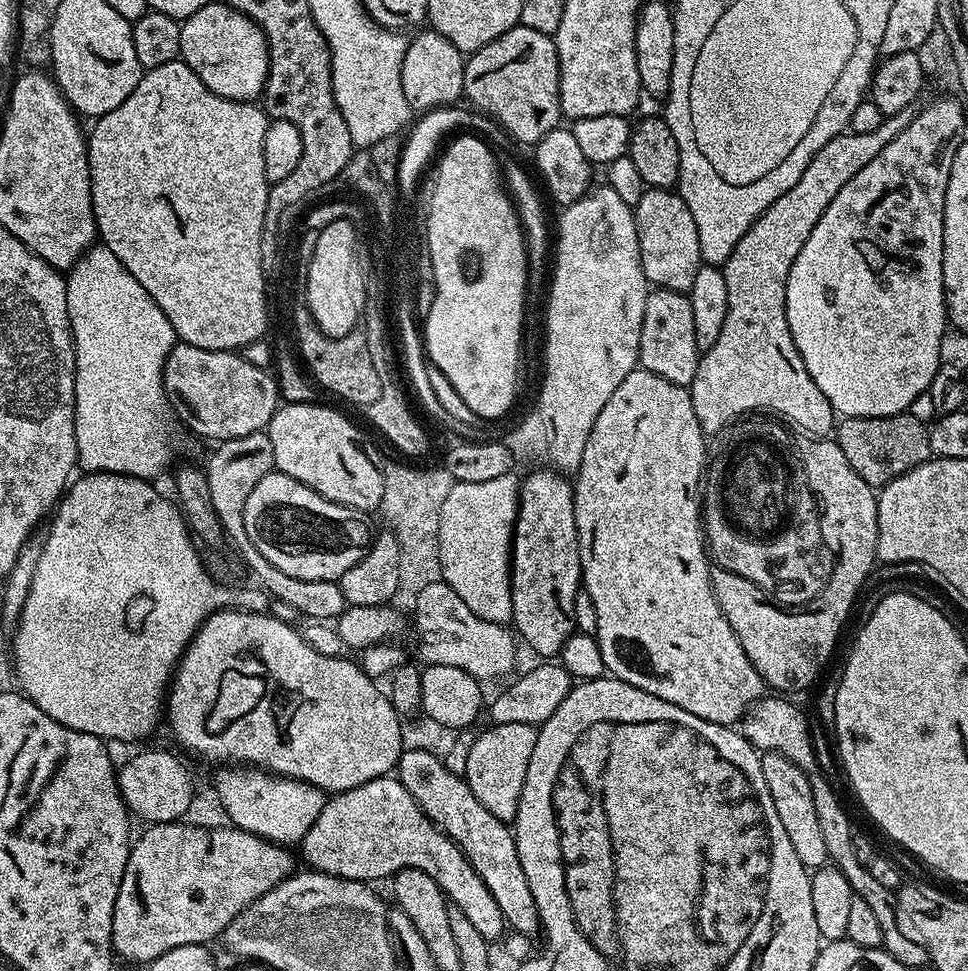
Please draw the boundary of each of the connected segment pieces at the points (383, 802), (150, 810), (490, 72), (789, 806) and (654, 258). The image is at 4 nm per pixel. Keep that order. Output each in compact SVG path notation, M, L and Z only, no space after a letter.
M395 775L379 776L362 786L329 795L322 814L318 814L318 822L304 835L303 848L309 869L347 880L387 881L403 868L422 870L422 874L430 874L438 882L445 896L466 914L482 938L496 942L506 932L502 910L498 910L494 894L486 890L478 870L470 866L460 847L420 809L410 790Z
M140 752L132 756L118 768L120 793L124 805L128 807L133 817L141 816L148 824L170 824L185 819L188 807L192 804L192 780L188 777L188 768L172 752Z
M517 26L506 30L494 42L482 46L482 50L471 53L464 65L464 96L477 104L485 117L500 124L520 144L534 146L546 134L550 134L561 123L560 110L560 63L556 53L556 41L538 30Z
M765 752L760 761L762 778L766 778L766 790L770 790L774 811L794 846L794 854L798 854L798 862L802 862L802 866L809 870L825 867L829 863L828 851L818 826L818 810L814 810L814 790L810 790L810 778L781 752Z
M645 187L642 198L634 206L634 215L642 270L649 285L688 293L694 286L694 274L698 274L702 266L698 226L694 226L694 214L690 214L690 206L686 206L679 191Z

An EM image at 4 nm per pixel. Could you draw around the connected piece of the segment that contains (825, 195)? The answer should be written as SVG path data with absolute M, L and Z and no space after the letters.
M898 112L895 116L885 116L878 130L845 130L830 142L826 142L826 146L822 146L822 150L814 154L810 166L802 170L802 178L798 178L798 182L794 182L794 186L790 186L790 190L786 190L786 194L782 194L778 202L770 205L757 218L754 226L750 226L746 234L742 234L738 246L734 246L730 258L722 266L728 291L726 322L722 322L722 334L718 334L718 342L703 349L694 382L690 386L694 414L698 414L698 422L705 434L712 434L719 428L727 429L735 416L752 412L755 408L769 408L770 411L777 412L781 421L787 422L793 429L801 428L808 432L804 434L812 438L824 438L833 431L832 403L828 401L826 394L822 394L822 390L818 390L818 386L814 386L814 378L810 378L786 322L786 278L790 274L794 258L798 258L802 246L806 246L810 230L818 226L818 218L826 214L826 206L834 202L838 190L842 190L842 186L846 186L846 182L850 182L850 178L854 178L854 174L858 174L858 170L862 170L866 162L874 162L874 158L878 158L878 154L882 154L882 150L886 150L886 146L890 146L890 142L894 142L894 138L898 138L898 134L902 134L902 130L906 130L911 121L912 116L908 112Z

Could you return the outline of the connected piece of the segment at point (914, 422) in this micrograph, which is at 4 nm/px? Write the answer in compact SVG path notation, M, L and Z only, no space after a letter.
M909 411L896 416L849 416L839 421L834 439L842 446L842 454L846 454L846 462L854 466L858 478L879 490L894 478L933 459L928 429L927 423L912 417Z

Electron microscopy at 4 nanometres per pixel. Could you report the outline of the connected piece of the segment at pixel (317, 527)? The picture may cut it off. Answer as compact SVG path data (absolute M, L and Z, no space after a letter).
M275 470L268 472L266 478L254 486L250 498L246 498L244 511L248 544L256 547L255 555L282 570L282 574L291 580L339 581L340 576L359 562L370 547L370 532L368 536L368 524L364 519L355 508L347 508L322 498L322 494L310 490L310 486Z

